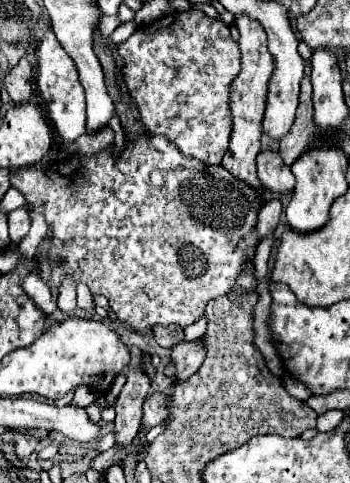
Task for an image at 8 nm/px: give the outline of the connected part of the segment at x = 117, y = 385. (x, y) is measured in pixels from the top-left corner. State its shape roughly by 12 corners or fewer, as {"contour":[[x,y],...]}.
{"contour":[[118,375],[112,382],[106,400],[114,404],[126,377]]}

